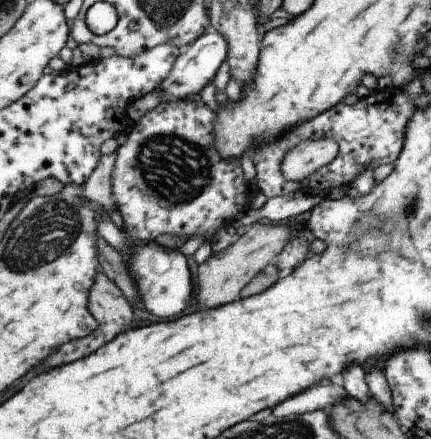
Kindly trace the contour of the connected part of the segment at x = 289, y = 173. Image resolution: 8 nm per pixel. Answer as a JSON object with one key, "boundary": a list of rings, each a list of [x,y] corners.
{"boundary":[[[332,138],[304,140],[291,149],[284,160],[284,174],[288,180],[304,180],[320,168],[332,164],[340,154],[340,144]]]}

